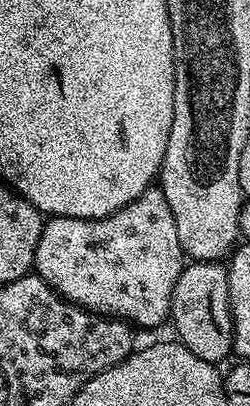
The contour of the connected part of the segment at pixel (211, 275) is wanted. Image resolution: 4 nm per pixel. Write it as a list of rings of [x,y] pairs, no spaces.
[[[187,262],[176,281],[170,302],[169,322],[174,323],[174,331],[178,334],[175,335],[177,342],[183,343],[188,350],[196,353],[196,357],[215,365],[221,364],[221,359],[231,358],[234,349],[234,314],[230,308],[230,290],[226,272],[227,268],[221,262]]]

